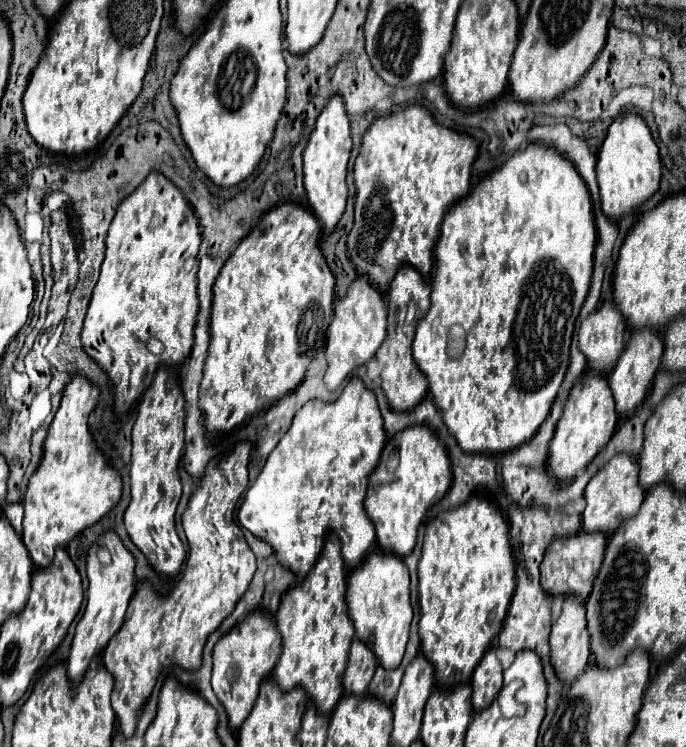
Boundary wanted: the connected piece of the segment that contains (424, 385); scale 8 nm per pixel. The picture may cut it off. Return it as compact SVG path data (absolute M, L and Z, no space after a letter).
M404 264L396 272L390 290L388 290L388 338L378 348L376 360L382 366L382 390L388 398L388 404L392 410L408 412L416 404L422 402L428 390L428 380L424 378L422 370L412 358L412 342L414 342L414 330L420 318L424 318L430 310L430 282L424 280L424 276Z

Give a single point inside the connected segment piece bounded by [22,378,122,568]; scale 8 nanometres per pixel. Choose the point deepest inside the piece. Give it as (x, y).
(73, 488)

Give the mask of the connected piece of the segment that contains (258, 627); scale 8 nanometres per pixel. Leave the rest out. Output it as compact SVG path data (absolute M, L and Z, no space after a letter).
M256 610L248 614L242 622L238 622L228 634L224 634L214 646L214 672L212 672L212 688L220 698L222 706L228 712L228 726L238 730L244 718L250 714L260 684L272 676L276 660L282 654L282 638L276 630L274 620Z

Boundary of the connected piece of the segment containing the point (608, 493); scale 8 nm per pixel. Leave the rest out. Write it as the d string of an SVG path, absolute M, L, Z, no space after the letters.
M616 454L586 486L586 510L582 514L584 532L602 532L612 536L624 518L636 514L644 500L644 490L638 484L638 462L628 454Z

